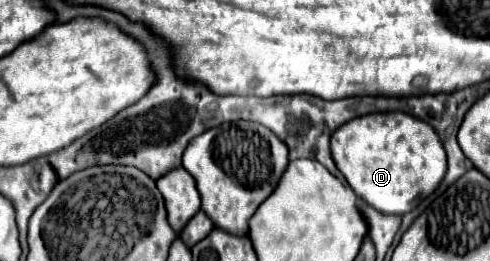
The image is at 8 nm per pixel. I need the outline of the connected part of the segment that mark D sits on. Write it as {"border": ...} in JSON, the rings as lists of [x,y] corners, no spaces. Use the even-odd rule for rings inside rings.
{"border":[[[403,111],[357,117],[331,137],[337,169],[353,191],[371,207],[389,215],[405,215],[429,197],[447,173],[447,153],[431,125]]]}

